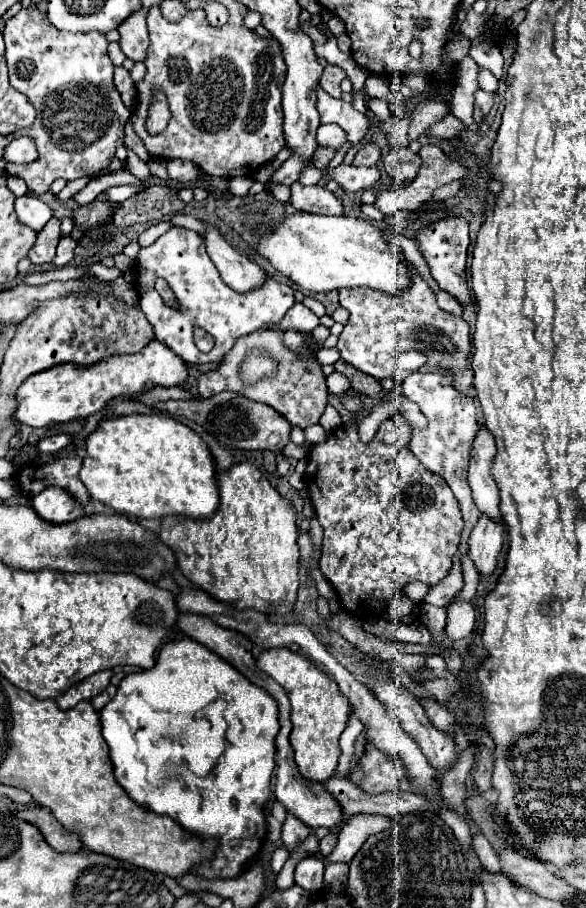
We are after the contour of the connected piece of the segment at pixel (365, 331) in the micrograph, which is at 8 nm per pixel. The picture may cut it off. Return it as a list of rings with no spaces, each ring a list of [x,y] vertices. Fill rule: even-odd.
[[[419,275],[413,277],[411,289],[397,297],[385,297],[373,289],[361,287],[361,289],[339,289],[339,301],[351,313],[349,323],[345,325],[343,333],[339,335],[339,343],[337,343],[341,357],[349,365],[353,365],[355,369],[359,369],[367,375],[373,375],[375,379],[387,379],[387,377],[391,377],[391,371],[395,369],[395,361],[403,351],[427,351],[429,363],[437,363],[437,367],[445,369],[455,379],[455,389],[465,397],[473,397],[473,401],[477,403],[475,389],[473,389],[473,371],[471,371],[469,323],[461,317],[455,317],[455,315],[443,311],[437,305],[435,293],[429,289],[429,285]]]

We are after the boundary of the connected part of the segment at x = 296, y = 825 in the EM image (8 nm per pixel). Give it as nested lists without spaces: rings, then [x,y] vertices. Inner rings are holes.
[[[295,817],[285,819],[283,829],[281,829],[281,843],[289,851],[289,855],[293,855],[293,851],[307,839],[309,831],[311,829],[307,825],[303,825],[299,819],[295,819]]]

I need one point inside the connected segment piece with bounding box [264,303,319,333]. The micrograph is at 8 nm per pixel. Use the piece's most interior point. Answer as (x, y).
(300, 318)

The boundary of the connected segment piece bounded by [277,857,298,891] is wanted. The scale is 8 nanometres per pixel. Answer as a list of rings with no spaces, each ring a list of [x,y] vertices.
[[[290,857],[288,858],[285,865],[283,865],[283,869],[281,869],[281,873],[277,875],[277,891],[285,891],[285,889],[295,885],[294,871],[297,863],[290,862]]]

